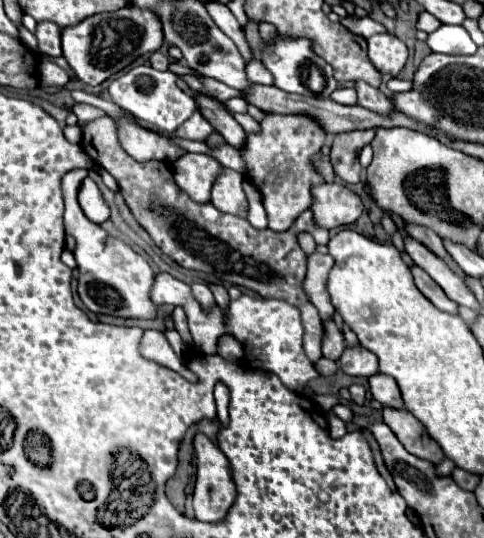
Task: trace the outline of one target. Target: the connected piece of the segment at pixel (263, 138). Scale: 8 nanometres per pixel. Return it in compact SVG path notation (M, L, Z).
M265 114L259 122L259 132L247 132L245 146L239 148L245 162L247 180L261 194L269 228L283 232L293 220L313 204L311 188L325 178L317 172L313 156L321 152L327 142L327 132L319 122L301 114Z

